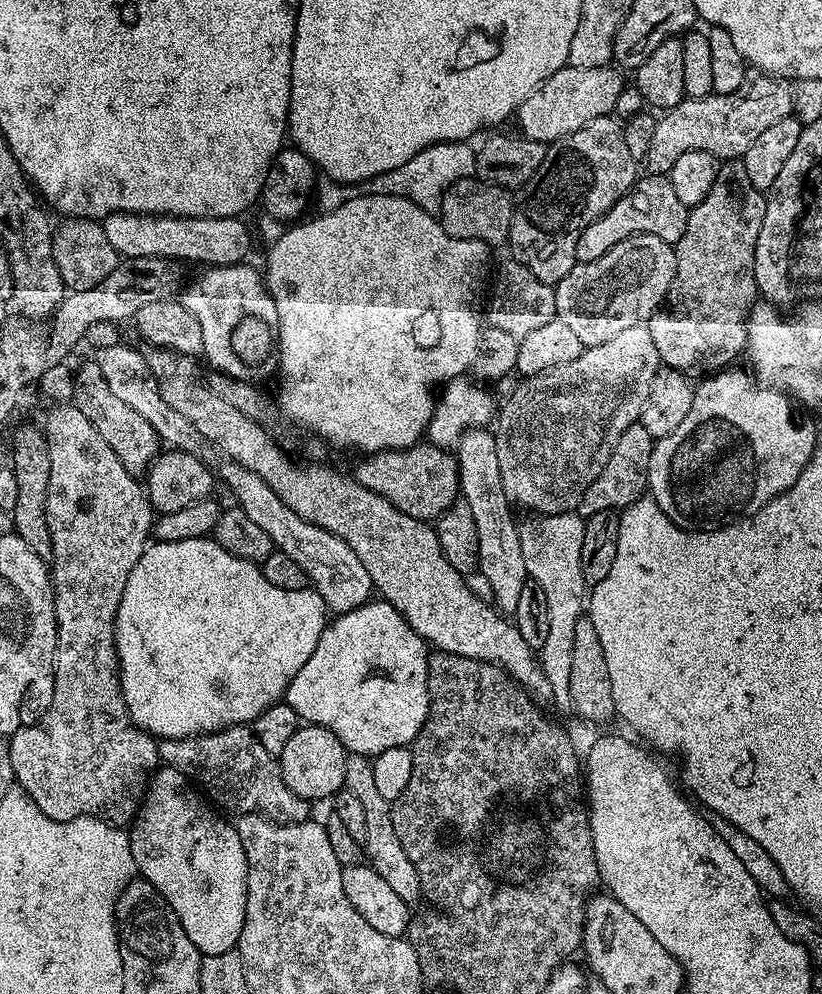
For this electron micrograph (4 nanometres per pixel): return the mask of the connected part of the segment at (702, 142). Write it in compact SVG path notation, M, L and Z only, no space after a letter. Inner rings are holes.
M756 74L745 79L744 84L734 90L734 94L711 94L697 100L686 98L678 106L667 109L657 119L646 157L647 171L666 174L672 169L674 162L678 162L682 154L690 154L690 150L702 150L715 156L720 162L743 158L758 134L762 134L762 130L793 115L792 90L793 85L781 80L779 76Z

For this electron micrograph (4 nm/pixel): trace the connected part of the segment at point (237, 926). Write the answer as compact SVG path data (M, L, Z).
M162 766L150 777L128 830L137 873L162 894L204 956L233 951L245 921L245 847L235 825L223 818L181 771Z

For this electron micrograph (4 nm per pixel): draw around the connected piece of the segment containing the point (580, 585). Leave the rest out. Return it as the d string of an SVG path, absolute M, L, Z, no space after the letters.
M563 512L553 516L532 514L528 521L519 525L520 541L522 542L522 558L526 558L526 570L531 583L542 586L546 594L546 619L549 630L546 633L546 642L538 649L540 668L550 682L552 700L560 708L567 709L570 705L570 658L574 650L574 625L586 612L586 585L582 574L582 534L584 533L584 520L576 512Z

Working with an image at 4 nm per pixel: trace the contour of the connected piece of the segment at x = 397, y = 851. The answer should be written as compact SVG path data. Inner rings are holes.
M349 754L346 758L346 778L344 787L350 790L362 801L362 811L366 813L366 838L362 841L362 852L367 863L409 906L416 906L422 900L418 870L414 870L414 862L406 858L406 850L402 850L402 842L398 842L398 834L394 834L394 818L392 817L392 804L381 795L374 782L373 761L367 756Z

